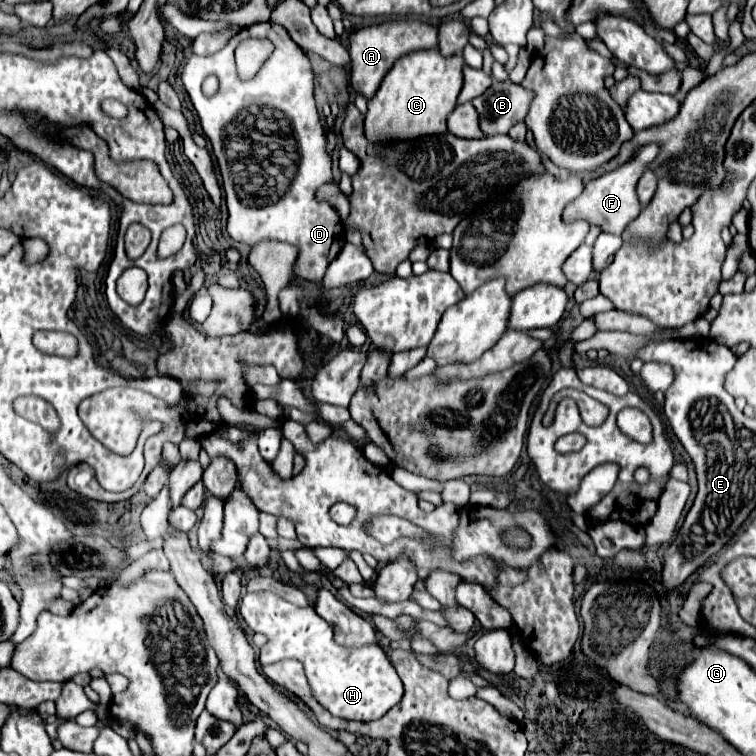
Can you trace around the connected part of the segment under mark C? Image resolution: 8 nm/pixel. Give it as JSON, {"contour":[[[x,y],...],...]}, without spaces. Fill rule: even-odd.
{"contour":[[[419,49],[399,57],[377,93],[369,99],[365,135],[369,139],[377,139],[377,135],[381,139],[413,139],[413,135],[445,133],[445,119],[457,105],[457,95],[463,87],[463,67],[463,53],[445,57],[439,49]]]}

